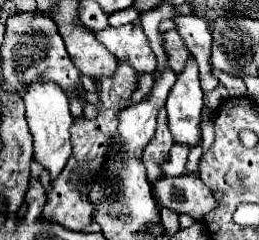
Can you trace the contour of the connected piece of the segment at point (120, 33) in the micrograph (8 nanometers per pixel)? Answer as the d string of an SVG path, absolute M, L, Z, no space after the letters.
M138 22L124 24L118 28L104 28L96 32L100 44L104 44L118 60L128 62L136 74L154 74L156 70L156 56L150 48L146 34L142 32Z

